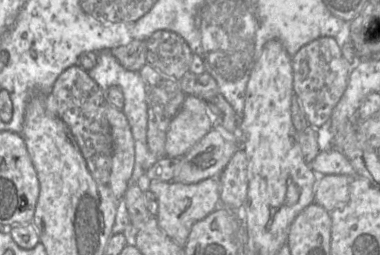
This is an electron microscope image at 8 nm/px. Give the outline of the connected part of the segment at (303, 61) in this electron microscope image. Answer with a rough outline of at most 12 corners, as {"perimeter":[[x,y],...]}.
{"perimeter":[[334,37],[292,57],[293,90],[308,122],[327,124],[351,64]]}

